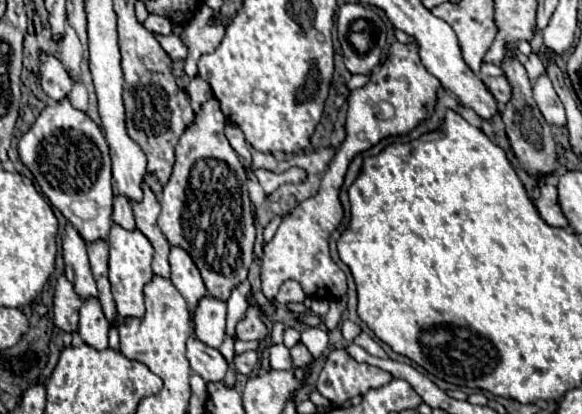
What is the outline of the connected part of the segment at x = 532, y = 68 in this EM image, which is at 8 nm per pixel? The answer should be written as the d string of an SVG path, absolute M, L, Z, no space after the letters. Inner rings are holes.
M531 53L528 56L527 62L524 64L527 75L531 81L536 80L539 76L545 73L543 63L536 53Z

